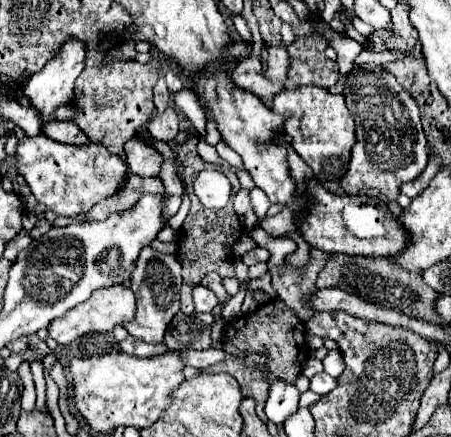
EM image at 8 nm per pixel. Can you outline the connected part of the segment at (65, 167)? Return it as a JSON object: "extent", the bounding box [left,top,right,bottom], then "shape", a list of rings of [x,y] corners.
{"extent":[16,134,128,216],"shape":[[[38,134],[34,138],[22,138],[18,142],[16,156],[18,172],[26,178],[26,184],[30,186],[34,198],[56,216],[86,214],[102,198],[112,198],[118,194],[128,178],[126,162],[94,142],[86,146],[68,146],[54,142],[44,134]]]}

